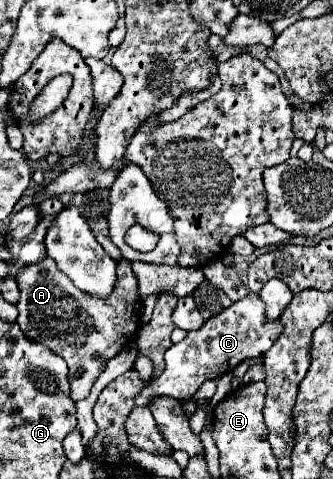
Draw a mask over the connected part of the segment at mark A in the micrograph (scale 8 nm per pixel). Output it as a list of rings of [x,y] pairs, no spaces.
[[[49,256],[37,264],[23,266],[17,272],[17,284],[21,290],[21,300],[17,304],[17,324],[21,332],[29,340],[45,344],[51,352],[59,354],[67,362],[71,400],[77,402],[87,398],[91,386],[105,370],[107,362],[125,346],[133,344],[141,328],[143,302],[131,262],[121,260],[117,264],[117,288],[105,300],[93,300],[93,296],[85,296],[85,292],[75,288],[69,276],[65,276]]]

